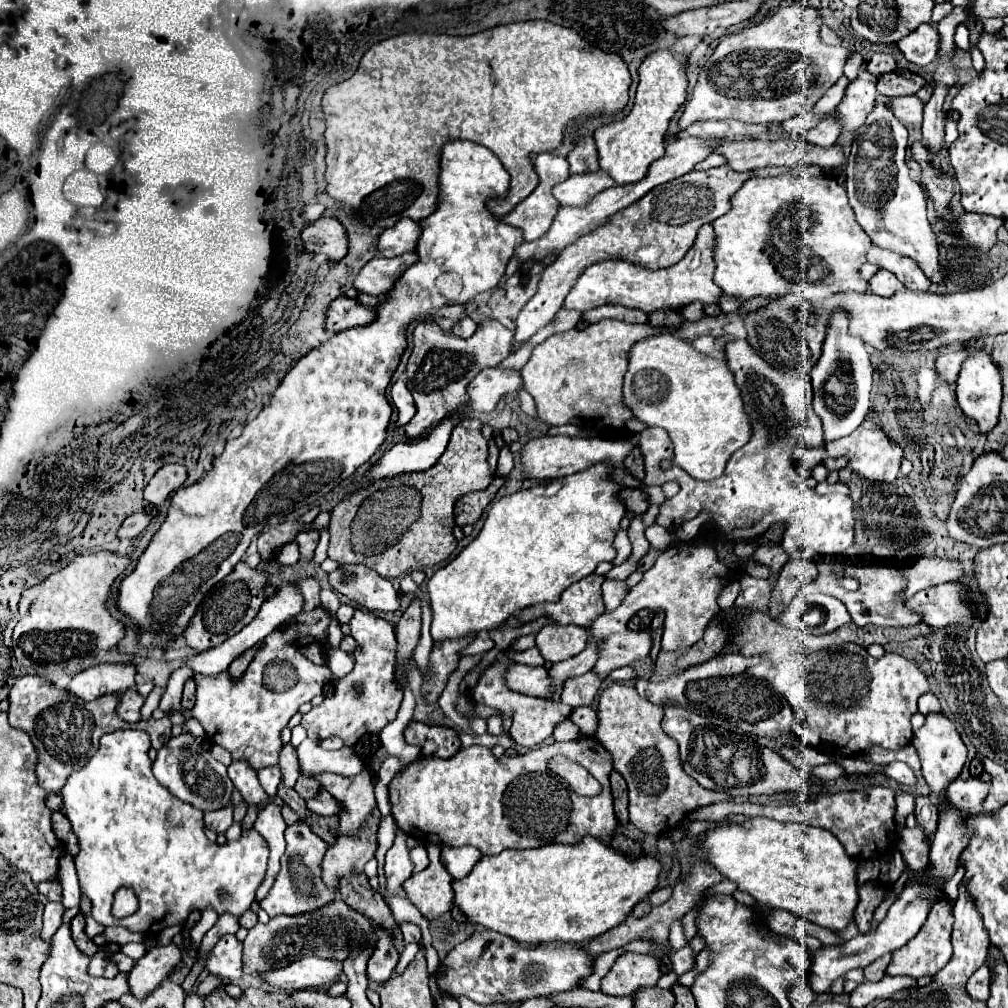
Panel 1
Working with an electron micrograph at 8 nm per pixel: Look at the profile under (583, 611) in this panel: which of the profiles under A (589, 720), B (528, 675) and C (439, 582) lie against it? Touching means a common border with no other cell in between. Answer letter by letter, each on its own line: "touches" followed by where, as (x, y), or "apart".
A: apart
B: apart
C: touches (559, 597)

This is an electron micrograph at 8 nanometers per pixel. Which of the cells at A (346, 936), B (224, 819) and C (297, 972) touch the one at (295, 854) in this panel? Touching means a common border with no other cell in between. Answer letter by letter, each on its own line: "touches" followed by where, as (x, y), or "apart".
A: touches (304, 913)
B: apart
C: apart

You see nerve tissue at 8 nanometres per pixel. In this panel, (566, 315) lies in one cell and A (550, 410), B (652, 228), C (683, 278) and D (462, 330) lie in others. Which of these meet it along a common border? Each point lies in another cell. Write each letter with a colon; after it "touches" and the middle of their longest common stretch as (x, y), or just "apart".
A: touches (560, 332)
B: touches (551, 319)
C: touches (572, 310)
D: apart

